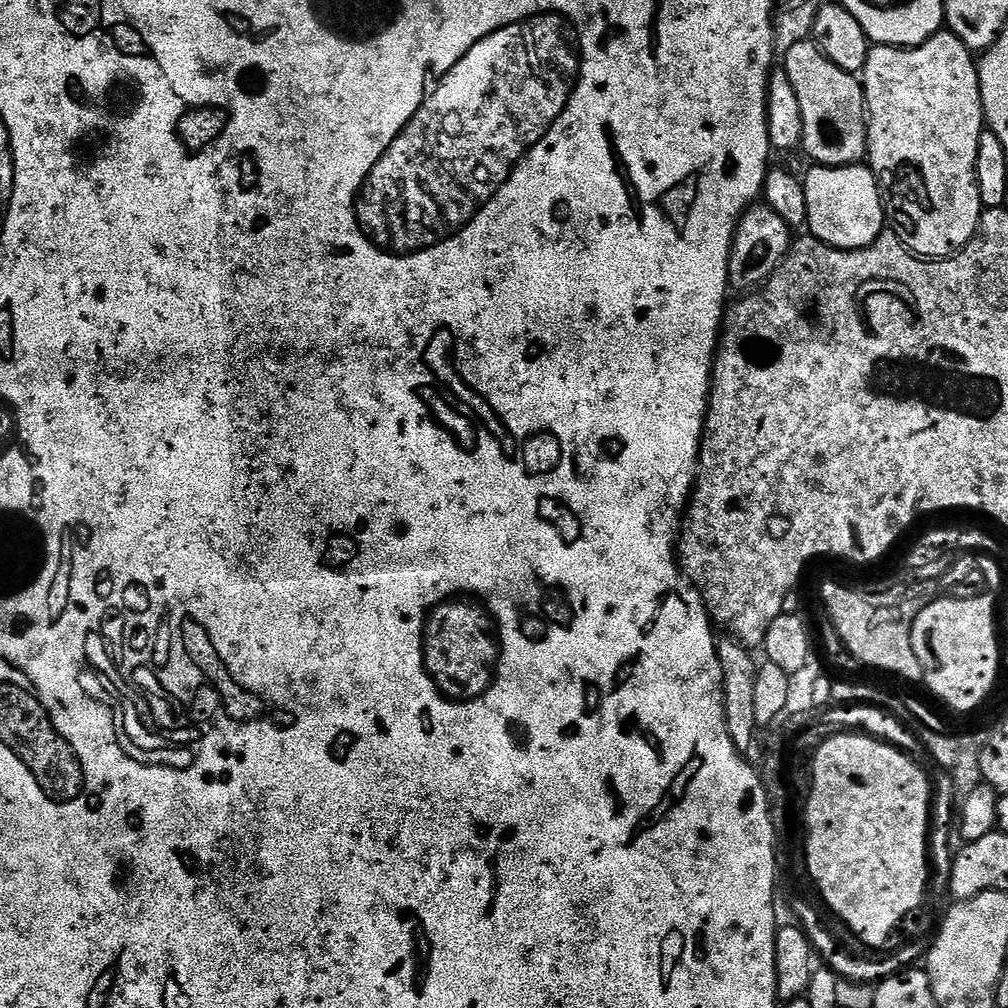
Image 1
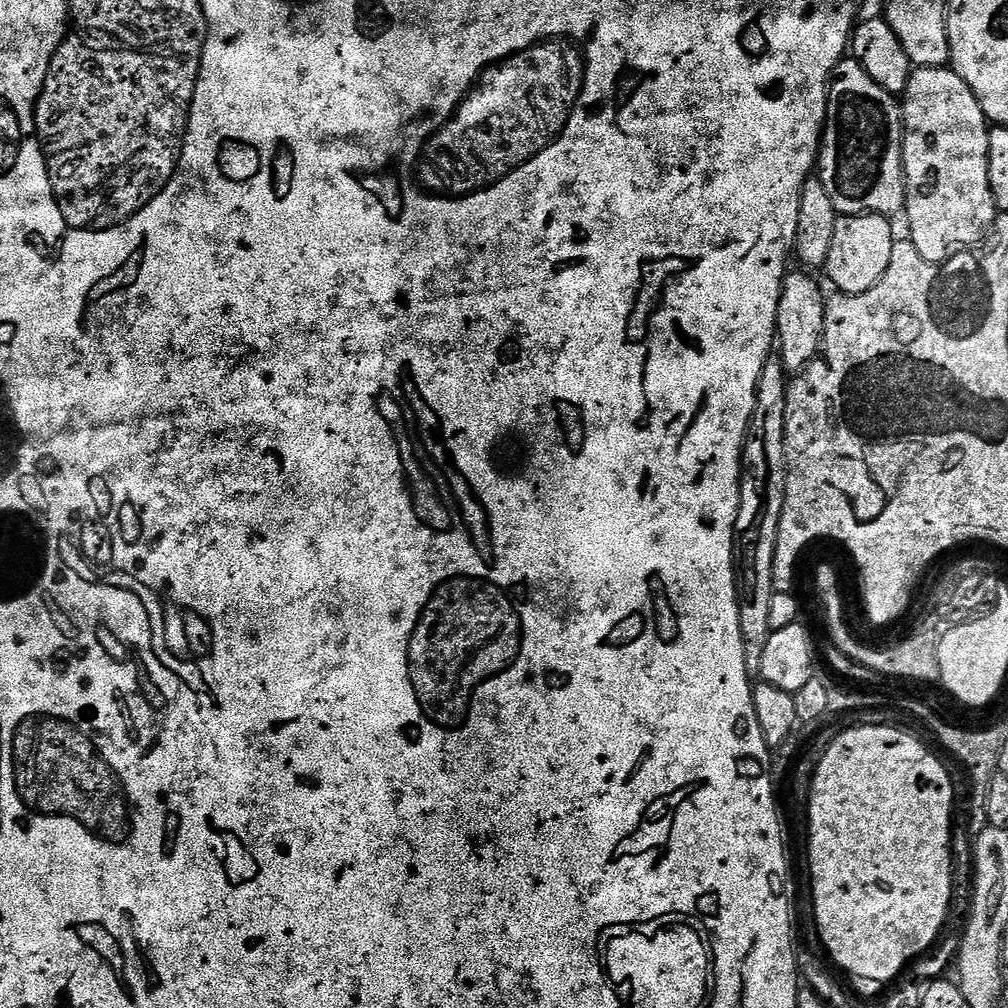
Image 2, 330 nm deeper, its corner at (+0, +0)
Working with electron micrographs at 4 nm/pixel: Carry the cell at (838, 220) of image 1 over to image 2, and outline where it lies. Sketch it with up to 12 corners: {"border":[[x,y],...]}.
{"border":[[841,215],[826,273],[833,289],[870,290],[886,274],[889,217]]}

